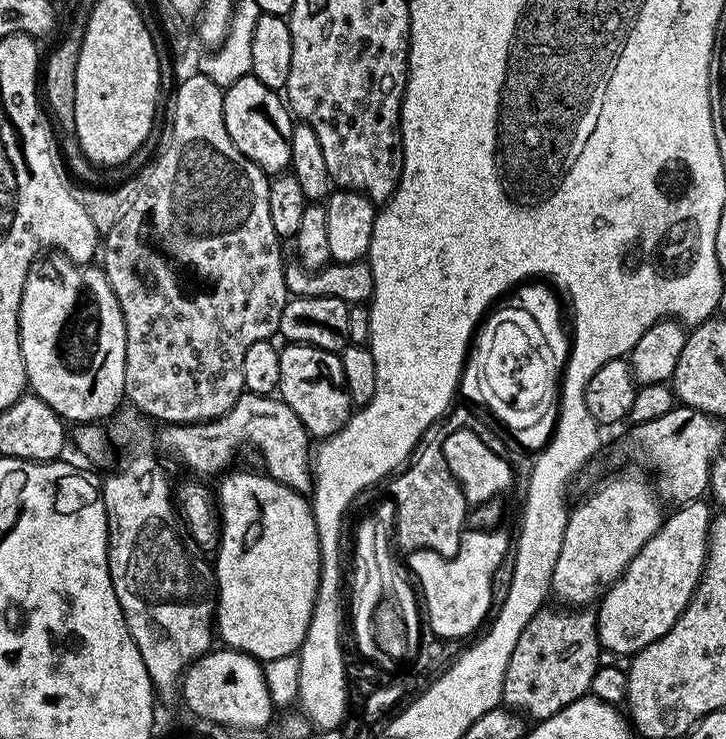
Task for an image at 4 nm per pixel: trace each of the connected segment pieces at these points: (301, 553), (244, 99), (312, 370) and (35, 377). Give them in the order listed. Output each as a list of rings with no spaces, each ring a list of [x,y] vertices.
[[[236,472],[220,484],[220,546],[214,553],[214,628],[229,649],[245,652],[261,662],[299,653],[312,621],[320,589],[320,543],[311,503],[304,499],[273,476],[259,476],[256,472]]]
[[[251,74],[238,78],[227,85],[224,117],[234,146],[238,146],[241,154],[250,158],[250,162],[258,165],[265,174],[279,174],[291,165],[294,117],[277,89],[262,86],[262,82]]]
[[[288,342],[280,348],[279,399],[298,414],[304,429],[313,437],[327,438],[344,429],[344,424],[354,411],[348,392],[341,357],[318,346]]]
[[[63,254],[37,259],[28,272],[20,303],[20,345],[31,395],[46,402],[61,420],[73,420],[73,425],[107,421],[125,399],[126,328],[120,303],[103,267],[75,264]]]

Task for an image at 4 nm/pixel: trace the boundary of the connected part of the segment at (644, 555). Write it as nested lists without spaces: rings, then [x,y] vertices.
[[[703,499],[693,500],[669,511],[654,538],[638,550],[626,571],[603,593],[596,612],[596,629],[605,653],[635,656],[650,642],[665,636],[686,610],[708,557],[710,511],[704,503]]]

